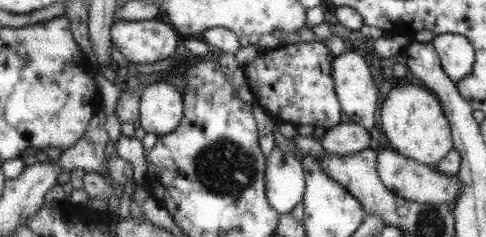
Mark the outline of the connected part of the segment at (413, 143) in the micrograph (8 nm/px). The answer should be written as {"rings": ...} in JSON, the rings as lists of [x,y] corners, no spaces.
{"rings":[[[398,85],[386,94],[379,112],[382,134],[393,151],[401,153],[419,164],[435,166],[447,153],[454,149],[453,137],[449,136],[446,115],[439,106],[437,97],[430,90],[417,86]]]}

